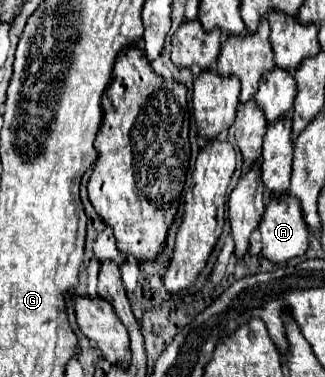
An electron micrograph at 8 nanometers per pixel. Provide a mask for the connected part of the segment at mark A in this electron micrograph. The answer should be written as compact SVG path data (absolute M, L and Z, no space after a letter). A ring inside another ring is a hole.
M283 198L283 202L269 202L259 224L263 258L283 264L295 256L303 256L309 248L309 230L301 214L297 198Z

